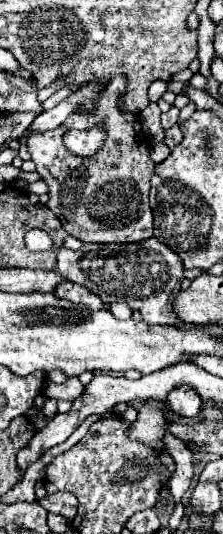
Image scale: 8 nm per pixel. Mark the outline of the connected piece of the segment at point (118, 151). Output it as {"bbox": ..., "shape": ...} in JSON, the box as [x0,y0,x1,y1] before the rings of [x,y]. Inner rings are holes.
{"bbox":[28,77,154,243],"shape":[[[114,77],[92,111],[74,111],[60,127],[48,133],[28,133],[28,153],[36,163],[36,171],[50,187],[48,207],[62,219],[66,231],[82,243],[138,243],[152,237],[148,191],[154,163],[150,161],[140,117],[120,109],[126,85],[126,77]],[[98,123],[106,125],[108,137],[94,157],[76,157],[64,147],[62,135],[68,129],[88,129]]]}

